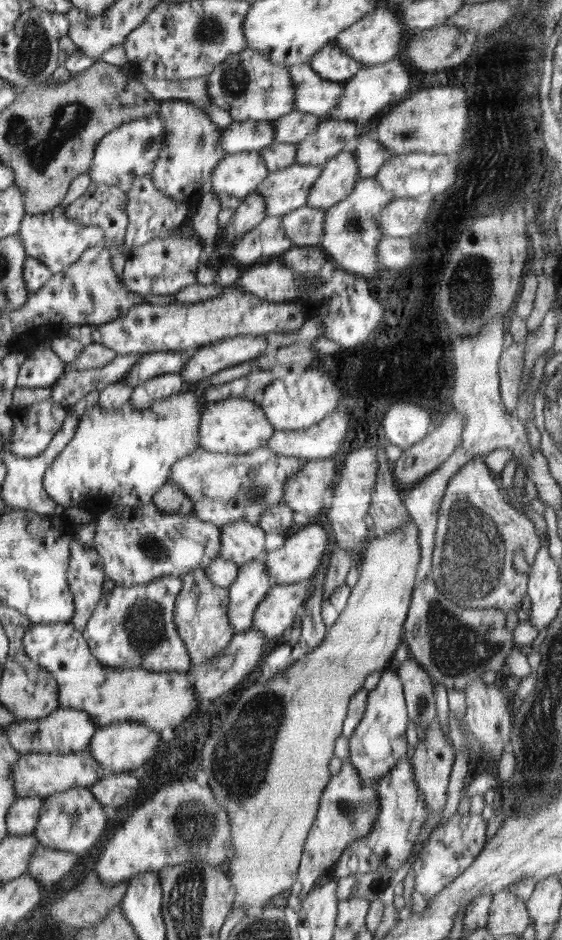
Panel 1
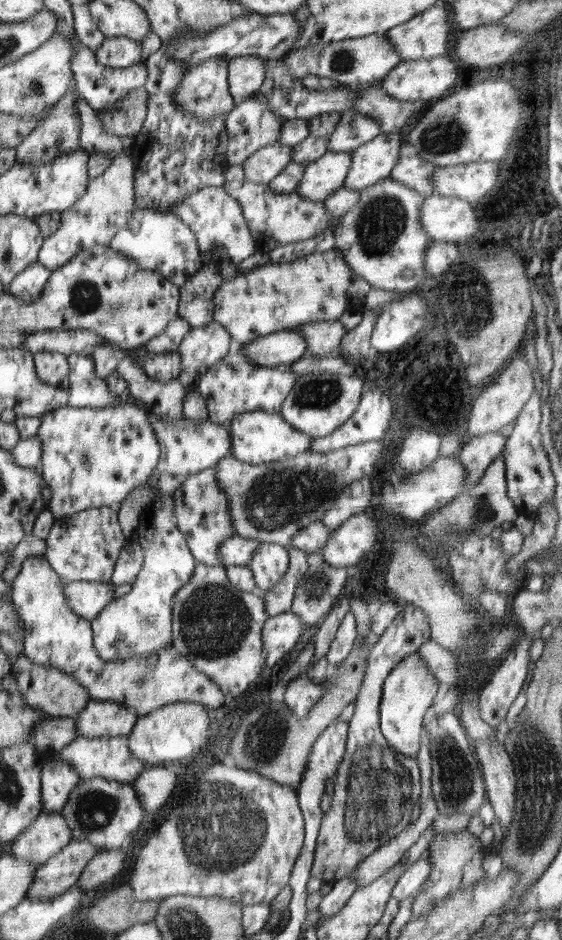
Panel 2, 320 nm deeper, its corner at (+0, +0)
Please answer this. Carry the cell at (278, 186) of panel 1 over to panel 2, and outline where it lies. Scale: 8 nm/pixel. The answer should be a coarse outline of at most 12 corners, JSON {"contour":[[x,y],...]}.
{"contour":[[327,151],[305,165],[295,192],[324,201],[344,184],[352,153]]}

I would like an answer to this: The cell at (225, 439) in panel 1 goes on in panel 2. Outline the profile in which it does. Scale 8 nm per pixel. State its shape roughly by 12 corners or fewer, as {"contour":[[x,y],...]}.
{"contour":[[245,412],[227,426],[233,457],[266,464],[310,450],[280,413]]}

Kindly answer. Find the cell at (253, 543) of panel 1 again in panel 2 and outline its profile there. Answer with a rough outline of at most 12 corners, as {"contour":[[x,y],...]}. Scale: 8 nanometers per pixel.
{"contour":[[261,542],[248,568],[269,592],[290,564],[289,548]]}

